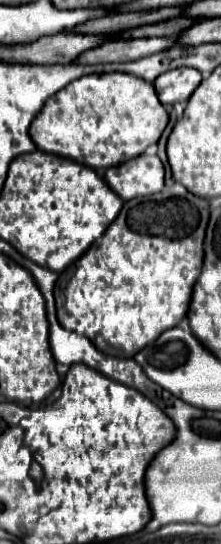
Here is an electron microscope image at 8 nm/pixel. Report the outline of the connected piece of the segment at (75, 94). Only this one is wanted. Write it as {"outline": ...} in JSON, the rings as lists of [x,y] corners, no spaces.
{"outline":[[[99,73],[99,75],[85,75],[65,89],[55,93],[41,113],[33,119],[29,133],[37,149],[47,153],[57,153],[61,157],[69,157],[73,161],[81,161],[91,169],[109,169],[109,165],[119,165],[129,157],[141,155],[149,145],[157,143],[169,117],[163,105],[157,99],[157,93],[151,83],[141,77],[129,73]]]}

